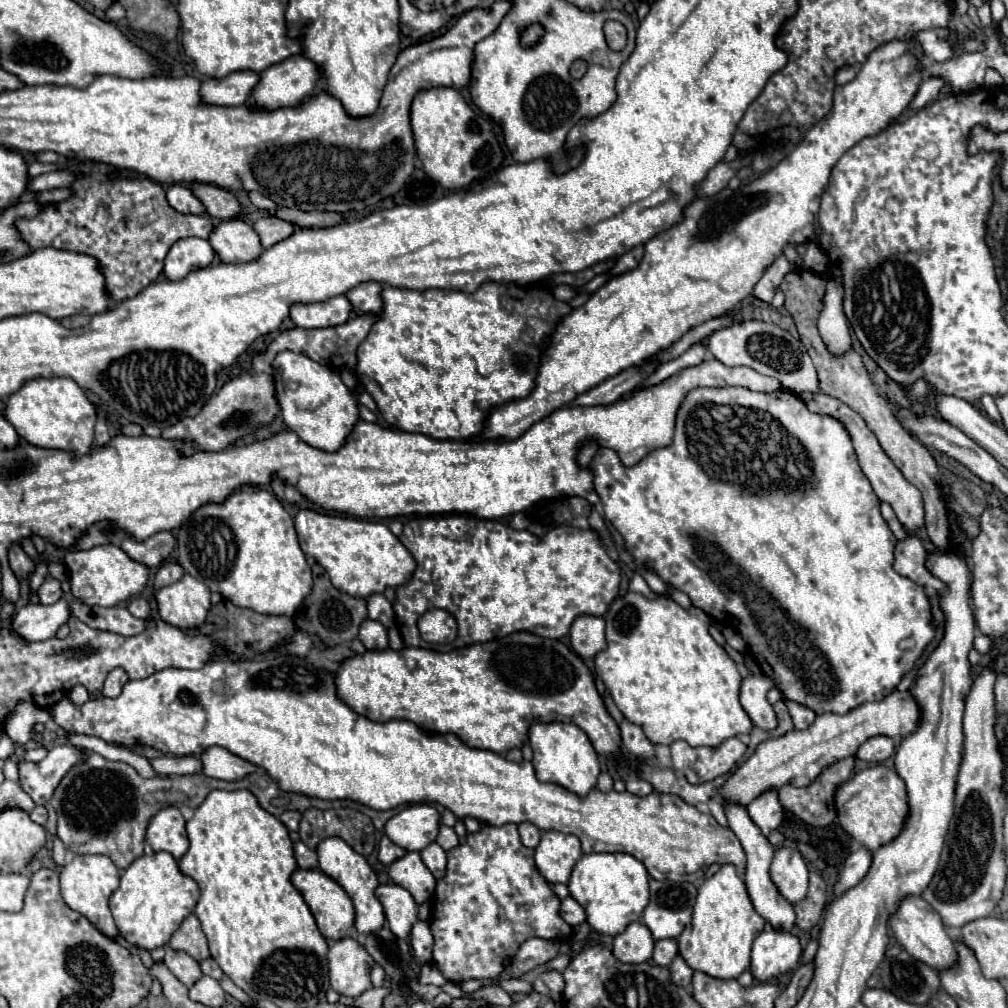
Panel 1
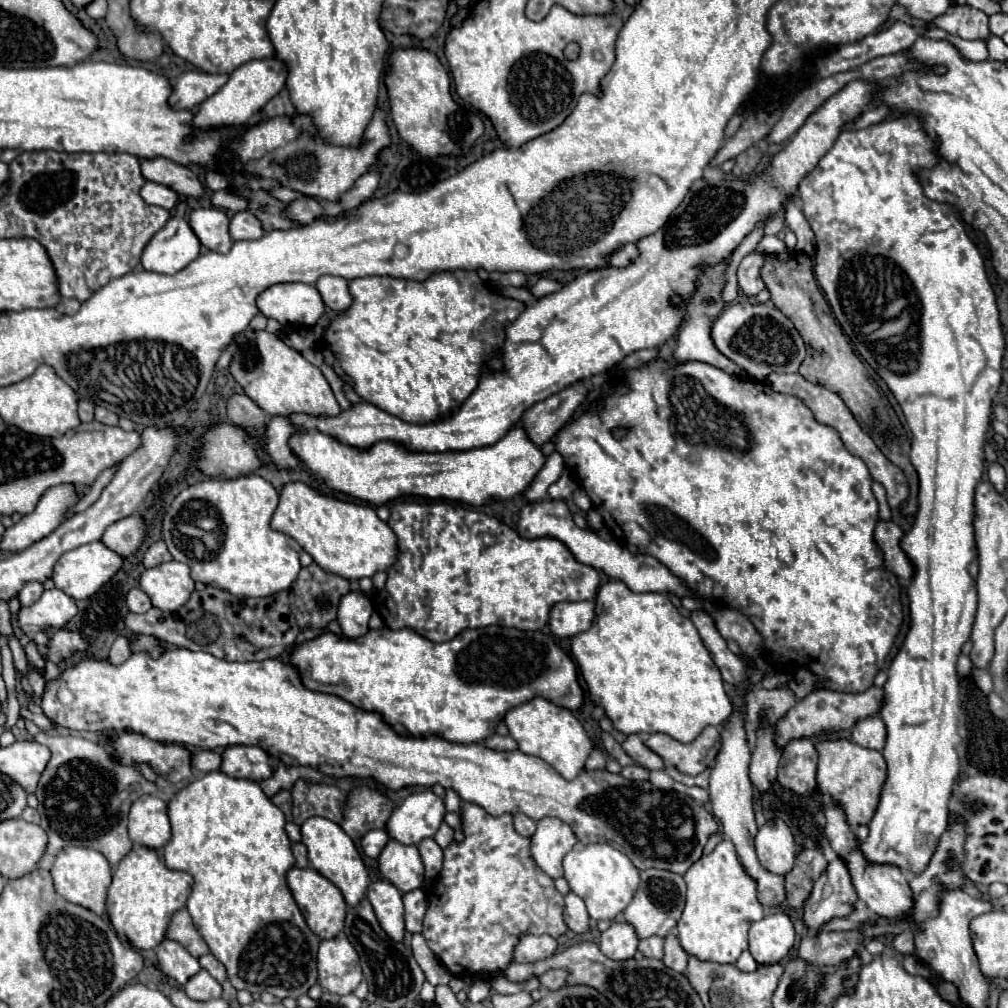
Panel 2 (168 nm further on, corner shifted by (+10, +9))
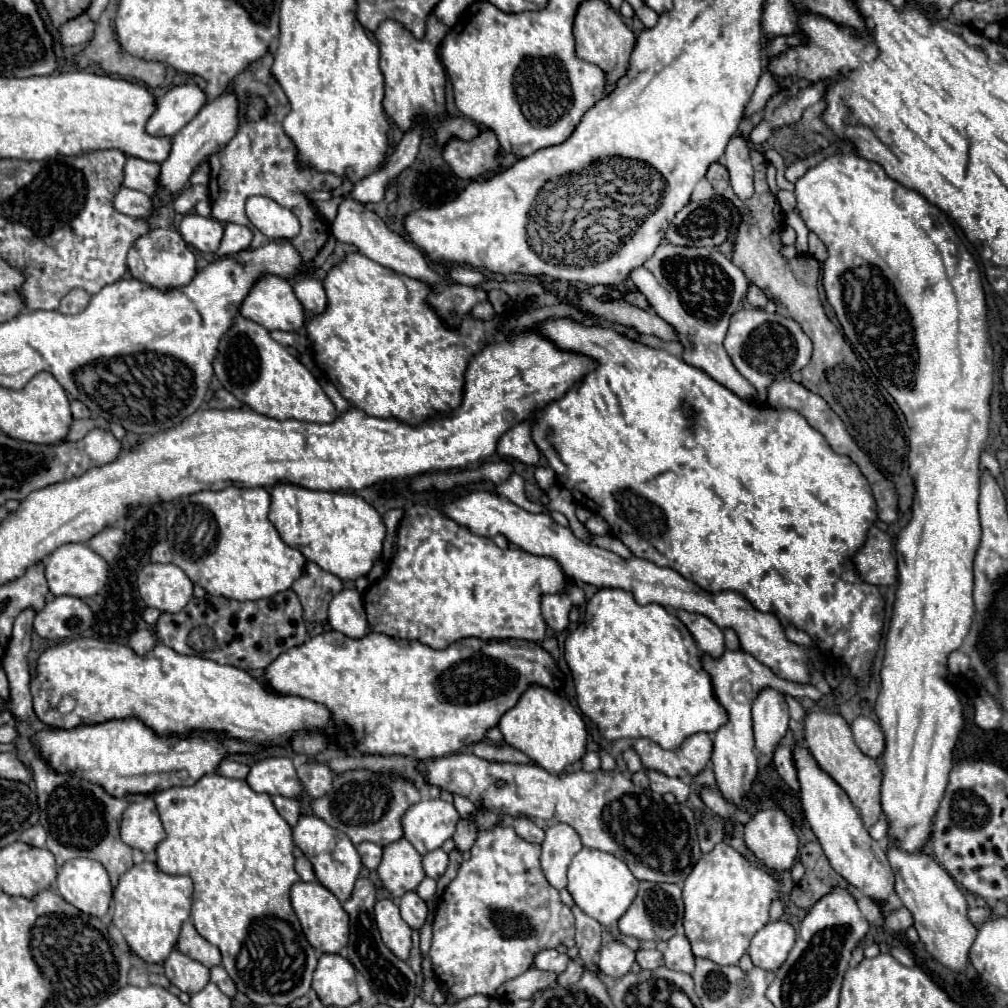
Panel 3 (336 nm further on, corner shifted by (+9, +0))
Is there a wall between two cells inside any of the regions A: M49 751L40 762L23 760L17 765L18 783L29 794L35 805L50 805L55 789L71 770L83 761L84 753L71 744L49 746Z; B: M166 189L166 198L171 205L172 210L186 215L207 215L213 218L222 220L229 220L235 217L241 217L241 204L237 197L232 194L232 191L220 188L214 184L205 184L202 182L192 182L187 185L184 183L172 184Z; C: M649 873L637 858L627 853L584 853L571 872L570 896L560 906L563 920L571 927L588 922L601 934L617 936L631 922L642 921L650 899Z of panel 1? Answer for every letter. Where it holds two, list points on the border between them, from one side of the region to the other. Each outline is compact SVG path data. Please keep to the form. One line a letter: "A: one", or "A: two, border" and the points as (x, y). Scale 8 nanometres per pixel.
A: one
B: two, border (188, 185), (190, 191), (200, 201), (205, 213)
C: two, border (570, 896), (583, 908), (586, 914), (586, 921)

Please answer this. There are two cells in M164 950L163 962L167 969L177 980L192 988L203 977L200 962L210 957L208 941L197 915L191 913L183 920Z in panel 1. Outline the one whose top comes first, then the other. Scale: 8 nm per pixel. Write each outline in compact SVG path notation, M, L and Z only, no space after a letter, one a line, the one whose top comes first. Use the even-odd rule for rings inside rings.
M194 913L189 914L177 931L171 935L168 946L173 950L187 952L197 962L210 957L208 941L203 933L201 921Z
M164 946L165 955L163 962L167 969L171 971L171 974L183 982L185 986L192 988L195 982L199 981L203 977L203 971L200 968L200 962L194 960L187 954L180 950L173 950L170 946Z

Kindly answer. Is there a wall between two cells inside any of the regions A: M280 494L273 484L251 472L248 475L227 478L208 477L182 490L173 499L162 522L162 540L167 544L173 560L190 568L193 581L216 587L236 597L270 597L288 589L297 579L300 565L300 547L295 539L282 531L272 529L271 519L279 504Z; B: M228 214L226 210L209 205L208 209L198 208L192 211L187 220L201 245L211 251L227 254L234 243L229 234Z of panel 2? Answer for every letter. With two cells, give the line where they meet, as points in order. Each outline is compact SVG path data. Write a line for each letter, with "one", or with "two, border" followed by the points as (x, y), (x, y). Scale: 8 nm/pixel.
A: one
B: one

